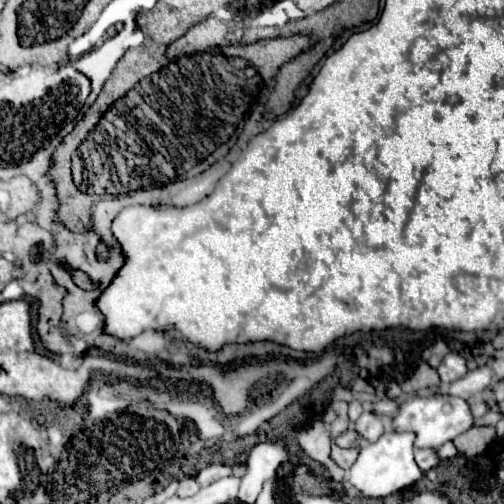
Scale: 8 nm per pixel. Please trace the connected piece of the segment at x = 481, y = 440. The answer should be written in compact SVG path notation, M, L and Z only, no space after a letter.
M483 425L483 427L471 427L469 431L461 433L455 439L455 447L459 449L459 453L463 453L465 457L477 457L481 455L493 441L495 441L495 427L491 425Z

